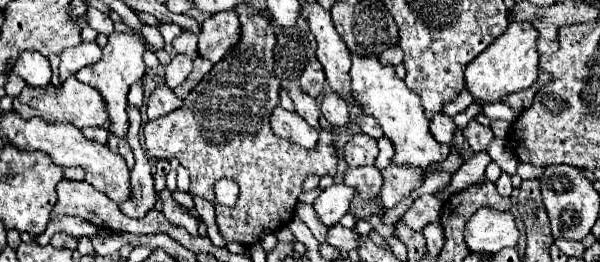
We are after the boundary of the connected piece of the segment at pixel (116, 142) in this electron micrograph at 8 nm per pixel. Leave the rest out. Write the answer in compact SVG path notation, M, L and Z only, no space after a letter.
M109 136L109 140L107 140L107 146L109 146L113 152L121 154L121 156L125 158L127 166L129 166L129 168L133 168L133 164L135 164L135 160L133 160L133 152L131 152L131 148L129 148L129 144L127 144L127 140L125 140L125 138Z

